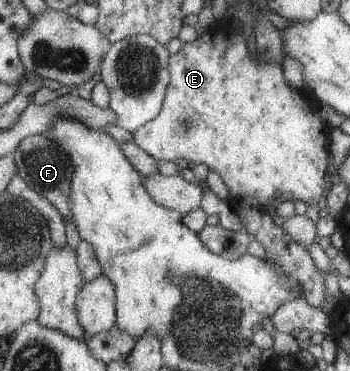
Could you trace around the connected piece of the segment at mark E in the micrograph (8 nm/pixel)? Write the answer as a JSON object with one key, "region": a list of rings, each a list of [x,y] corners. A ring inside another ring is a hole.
{"region":[[[223,18],[196,40],[185,43],[169,56],[169,84],[161,110],[153,120],[141,124],[132,132],[133,141],[159,160],[178,159],[205,164],[217,172],[229,191],[229,202],[238,210],[266,210],[271,200],[305,202],[316,206],[323,196],[323,174],[327,166],[329,134],[321,118],[313,112],[299,90],[285,84],[281,64],[269,63],[260,56],[249,56],[245,34]]]}

